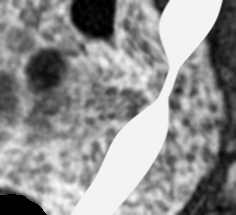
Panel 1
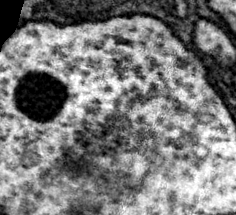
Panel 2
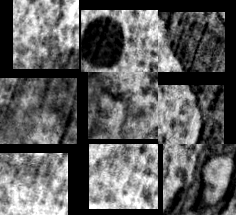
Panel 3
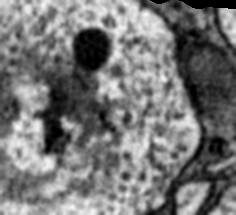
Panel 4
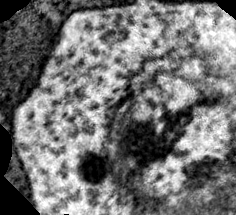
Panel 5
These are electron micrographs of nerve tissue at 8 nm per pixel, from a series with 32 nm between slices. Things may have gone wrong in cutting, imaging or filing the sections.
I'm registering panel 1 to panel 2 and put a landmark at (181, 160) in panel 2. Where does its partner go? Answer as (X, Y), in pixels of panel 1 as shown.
(83, 165)

